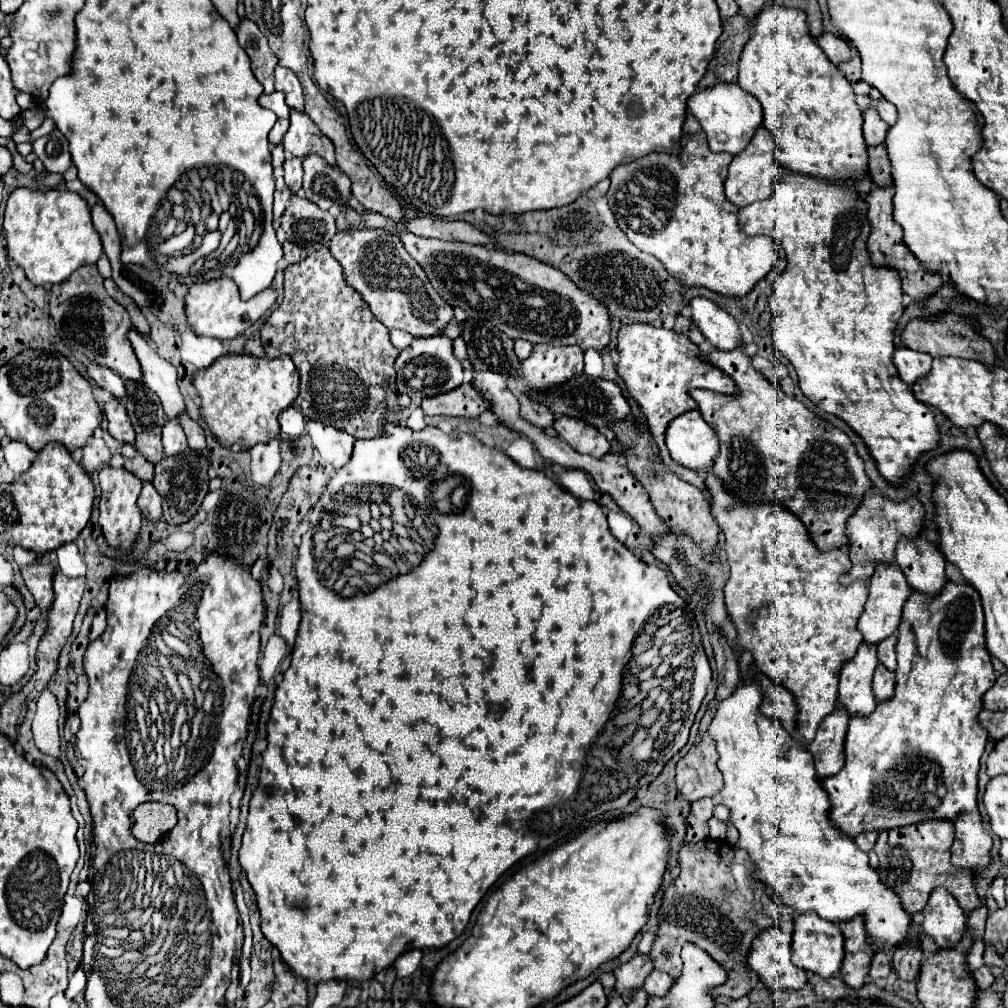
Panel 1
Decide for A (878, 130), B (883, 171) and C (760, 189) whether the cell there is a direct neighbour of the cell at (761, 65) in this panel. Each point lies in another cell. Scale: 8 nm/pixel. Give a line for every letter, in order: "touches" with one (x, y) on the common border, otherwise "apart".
A: touches (862, 132)
B: touches (867, 167)
C: touches (774, 148)

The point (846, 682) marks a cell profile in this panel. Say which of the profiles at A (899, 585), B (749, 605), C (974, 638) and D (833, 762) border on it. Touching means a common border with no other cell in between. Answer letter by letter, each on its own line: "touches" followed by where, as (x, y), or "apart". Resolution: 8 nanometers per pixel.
A: touches (868, 644)
B: touches (840, 671)
C: touches (866, 715)
D: touches (844, 710)

